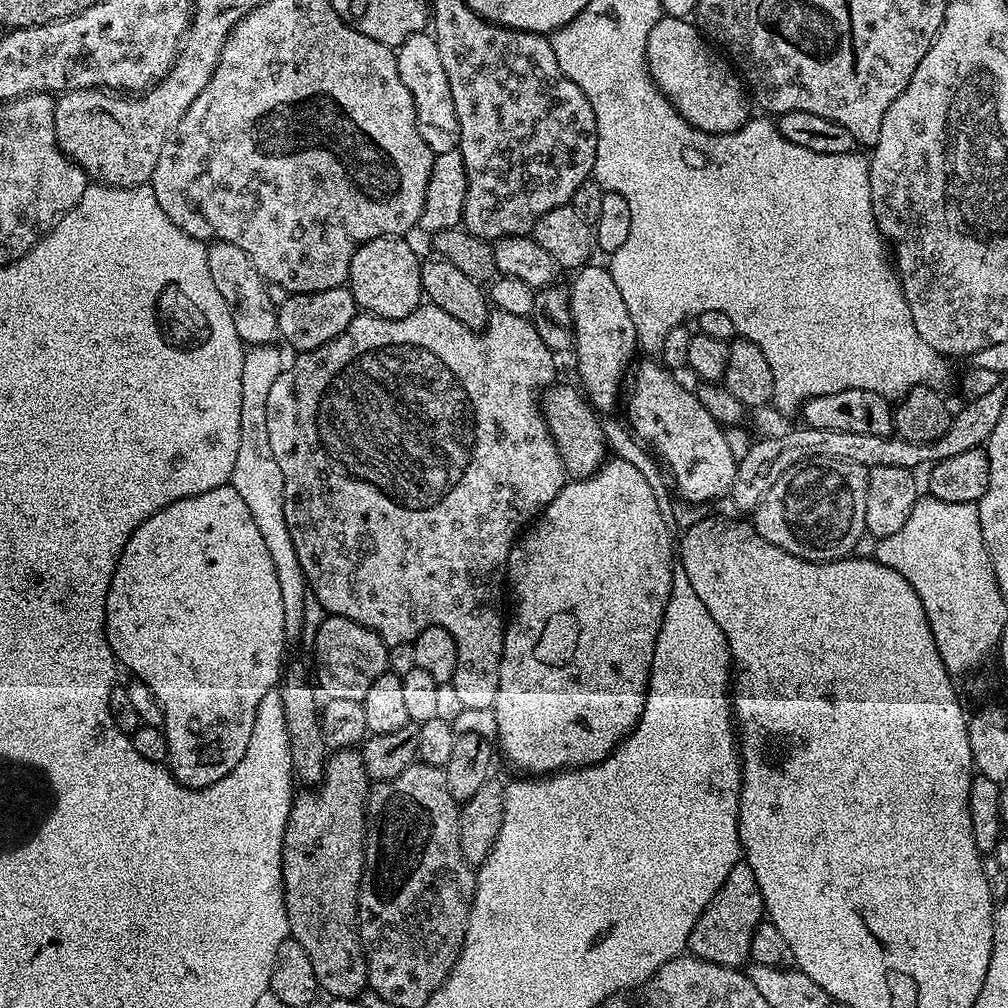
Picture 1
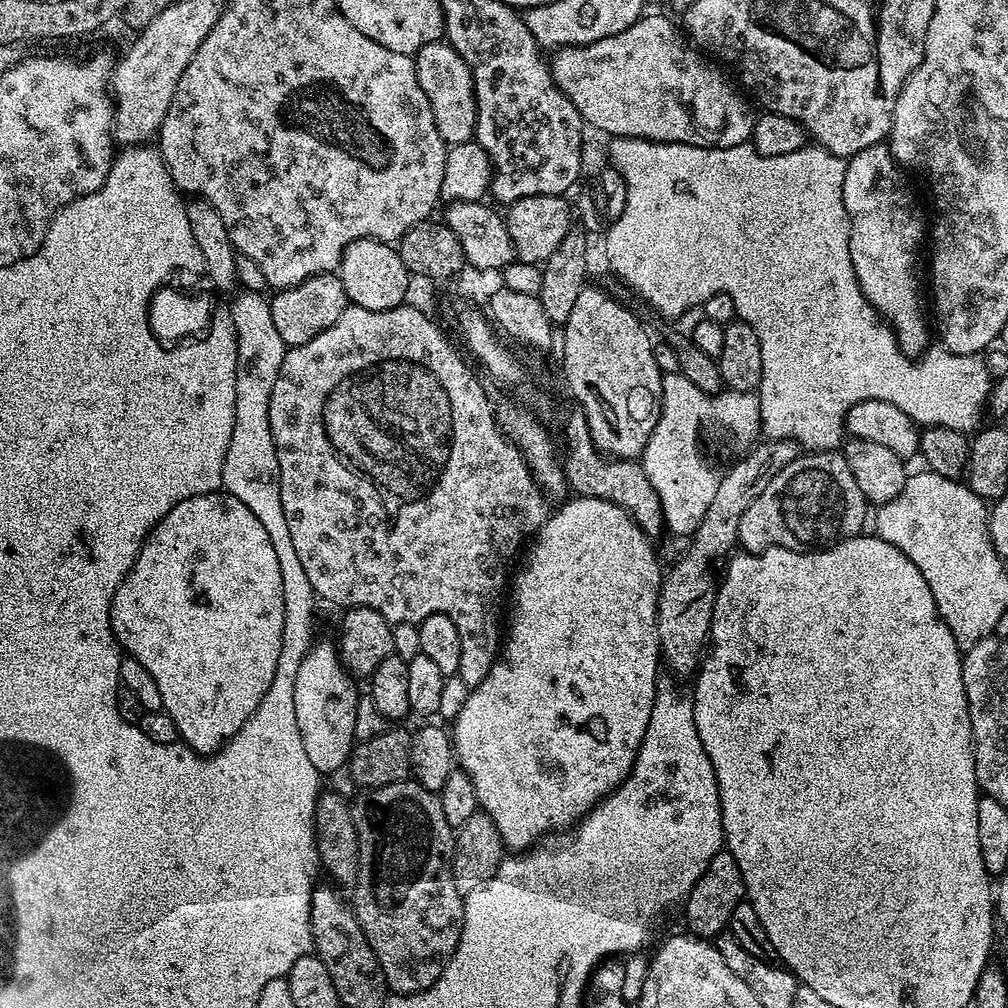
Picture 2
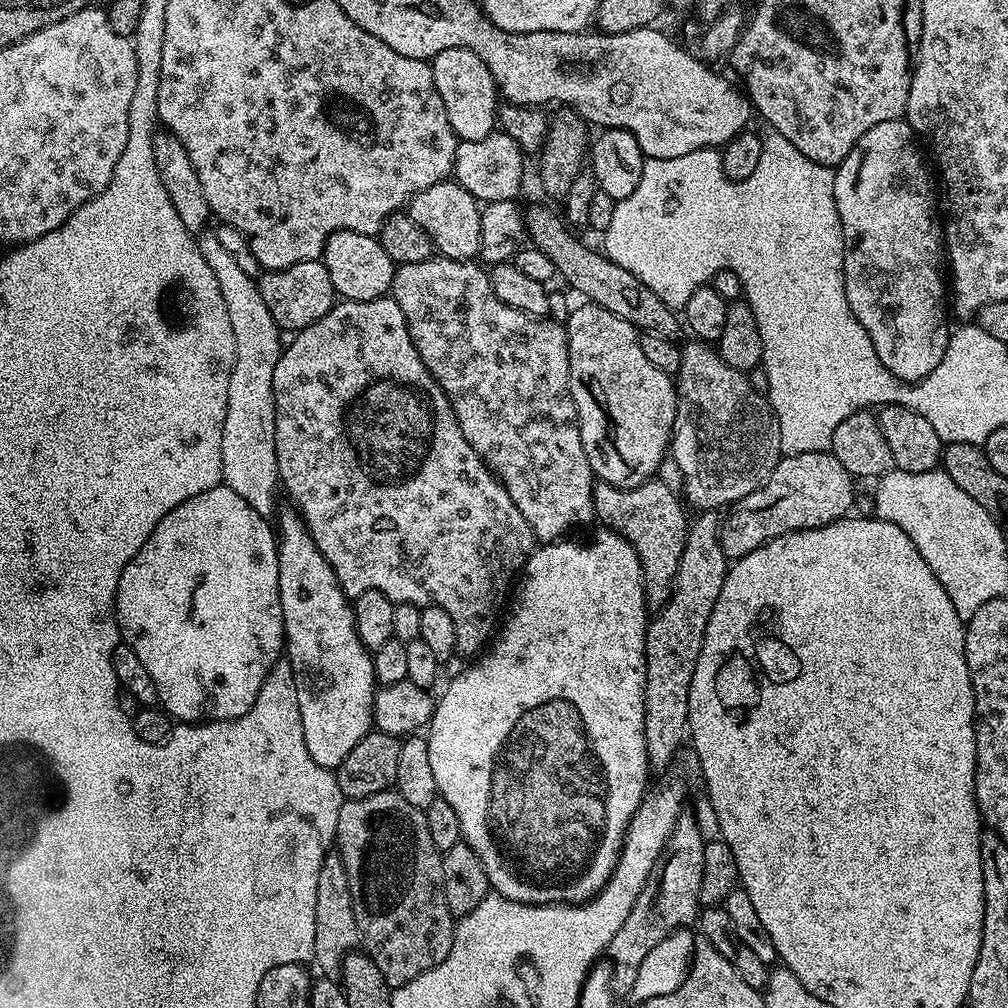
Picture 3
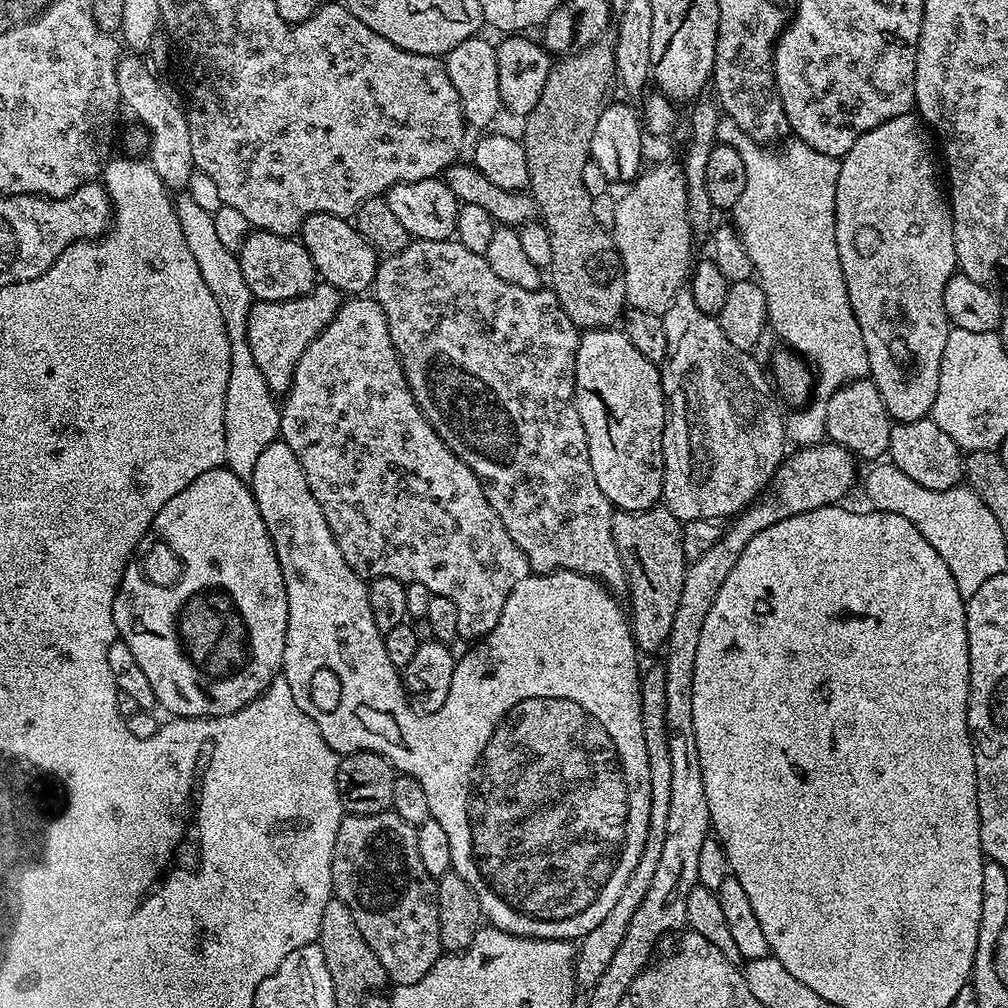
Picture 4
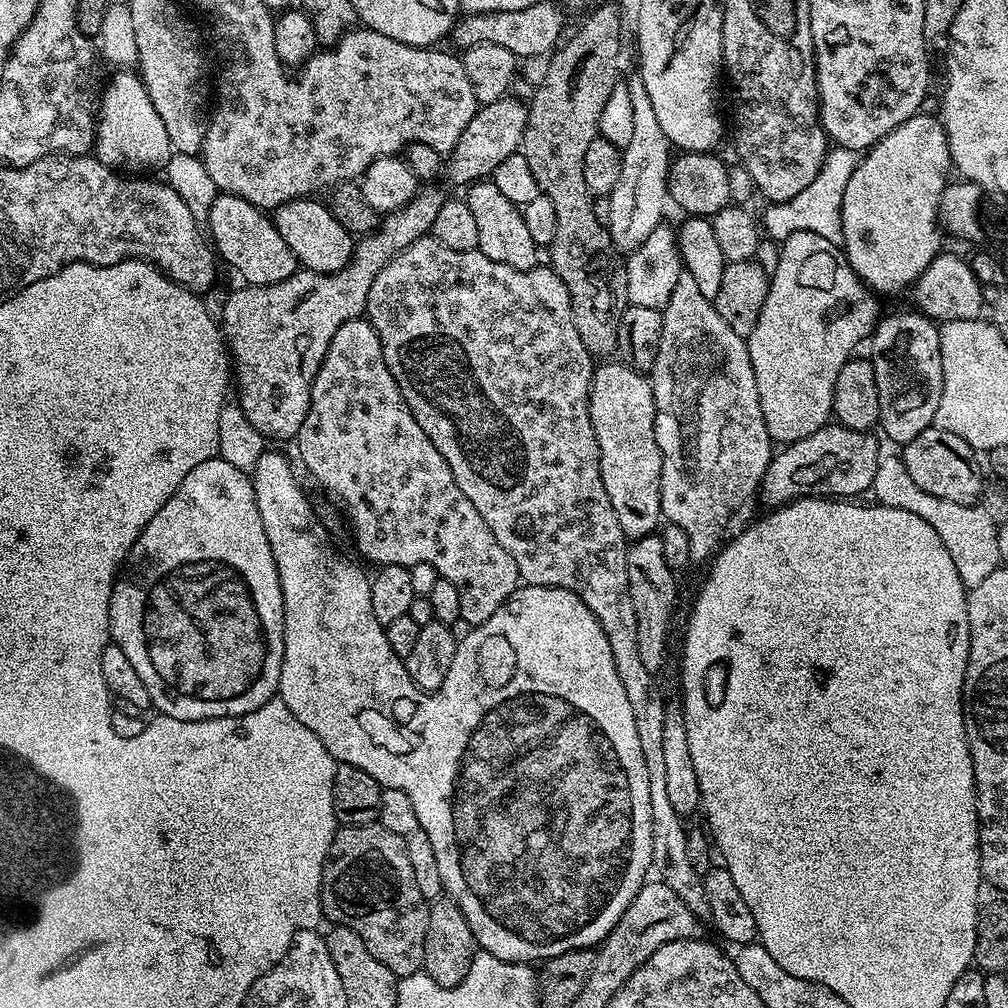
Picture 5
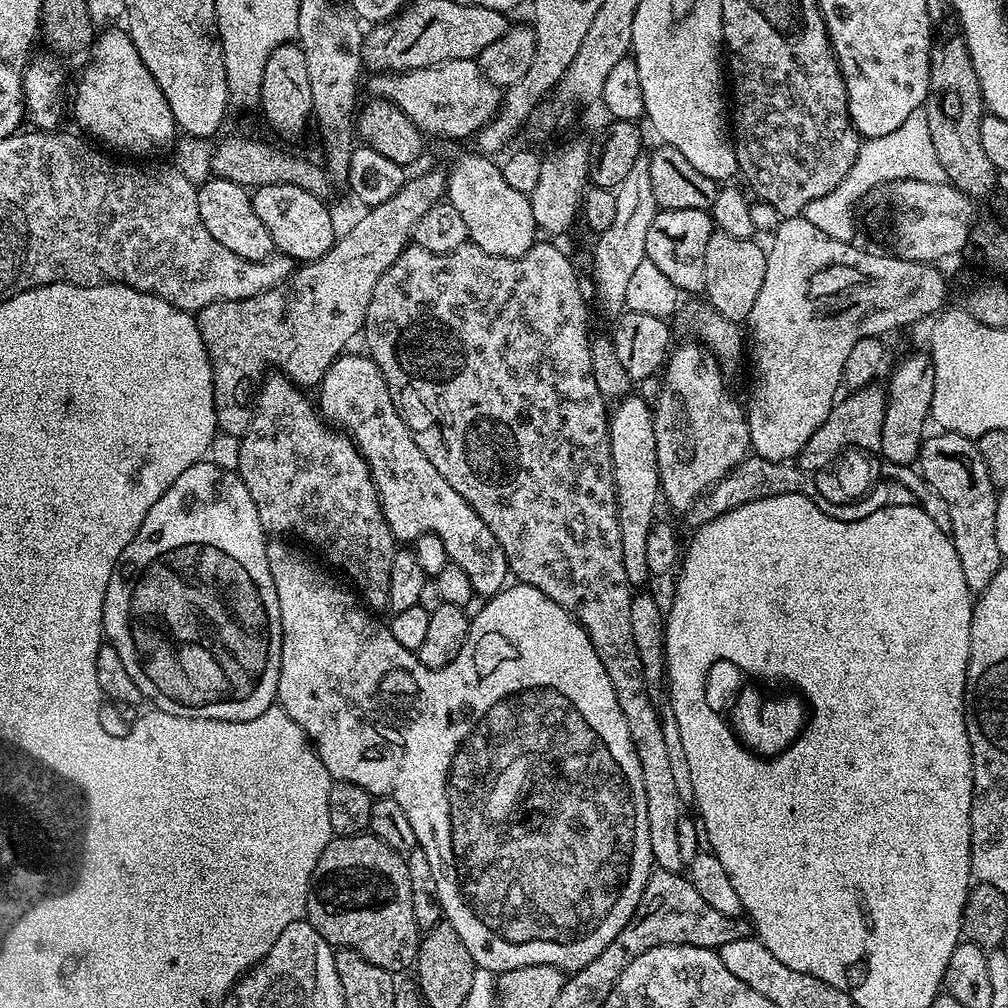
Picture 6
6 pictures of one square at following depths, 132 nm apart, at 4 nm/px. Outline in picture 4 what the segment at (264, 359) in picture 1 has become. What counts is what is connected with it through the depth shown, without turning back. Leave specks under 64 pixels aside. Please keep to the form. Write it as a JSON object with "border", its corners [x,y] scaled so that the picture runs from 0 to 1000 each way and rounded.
{"border":[[[179,192],[174,195],[175,211],[177,212],[177,224],[181,224],[181,236],[185,236],[185,245],[192,260],[196,260],[196,268],[204,279],[208,292],[212,292],[212,300],[216,300],[216,309],[220,311],[220,323],[224,323],[224,335],[228,335],[228,379],[224,379],[224,450],[222,460],[232,471],[242,477],[249,477],[252,470],[252,461],[256,459],[256,450],[268,442],[278,432],[278,406],[275,394],[264,383],[264,375],[260,375],[260,367],[256,367],[256,359],[252,359],[252,351],[248,351],[248,339],[246,338],[246,313],[252,301],[252,295],[248,284],[244,284],[244,275],[240,273],[240,264],[235,251],[230,250],[222,243],[218,235],[218,226],[214,218],[193,198],[190,194]]]}

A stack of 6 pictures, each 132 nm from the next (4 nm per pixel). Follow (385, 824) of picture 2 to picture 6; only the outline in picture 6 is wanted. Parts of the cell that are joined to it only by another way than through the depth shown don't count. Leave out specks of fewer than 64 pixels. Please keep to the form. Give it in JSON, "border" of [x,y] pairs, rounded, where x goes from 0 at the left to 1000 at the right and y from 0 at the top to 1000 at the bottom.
{"border":[[[368,827],[333,829],[326,837],[322,837],[319,843],[319,851],[315,851],[315,859],[312,859],[312,867],[306,880],[304,912],[308,919],[312,919],[312,923],[315,923],[315,927],[319,927],[319,931],[323,931],[325,937],[332,938],[334,941],[349,940],[355,946],[359,946],[359,950],[363,950],[363,954],[371,954],[371,958],[379,958],[384,964],[397,966],[412,957],[413,947],[417,941],[419,922],[411,911],[411,887],[407,887],[407,863],[405,862],[405,855],[398,846],[387,843],[387,839],[383,839],[383,835],[379,835],[374,829]]]}

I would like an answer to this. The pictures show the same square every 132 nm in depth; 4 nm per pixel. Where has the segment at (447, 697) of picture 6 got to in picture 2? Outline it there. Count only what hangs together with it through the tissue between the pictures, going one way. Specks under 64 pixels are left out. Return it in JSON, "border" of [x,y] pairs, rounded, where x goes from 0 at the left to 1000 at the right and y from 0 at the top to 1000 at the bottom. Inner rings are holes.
{"border":[[[571,492],[557,499],[555,504],[556,508],[549,507],[527,537],[528,545],[520,556],[520,564],[513,569],[512,580],[509,583],[507,580],[508,620],[505,623],[503,620],[498,642],[488,658],[486,669],[482,669],[475,681],[465,686],[446,722],[452,753],[455,761],[470,778],[475,805],[481,806],[490,815],[497,833],[500,834],[500,840],[504,843],[523,843],[537,831],[568,820],[600,790],[610,786],[611,781],[623,771],[625,764],[631,759],[631,749],[647,711],[647,701],[651,699],[651,666],[656,666],[657,663],[655,634],[651,624],[651,602],[655,592],[657,563],[655,567],[651,548],[647,545],[648,537],[632,522],[624,508],[617,506],[609,498]],[[311,638],[310,643],[300,653],[300,661],[296,661],[296,673],[292,673],[292,709],[296,712],[296,728],[300,728],[300,741],[304,743],[306,756],[313,761],[314,767],[333,766],[344,759],[351,741],[351,708],[355,686],[349,678],[350,672],[337,655],[337,649],[332,638]]]}

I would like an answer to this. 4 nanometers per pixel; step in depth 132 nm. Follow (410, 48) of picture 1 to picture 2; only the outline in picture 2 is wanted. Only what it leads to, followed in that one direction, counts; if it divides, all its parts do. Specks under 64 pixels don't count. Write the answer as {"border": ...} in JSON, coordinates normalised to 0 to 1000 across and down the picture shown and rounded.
{"border":[[[439,39],[416,48],[411,59],[415,85],[419,85],[419,93],[427,97],[427,109],[431,109],[431,125],[435,125],[435,133],[438,133],[441,143],[447,145],[469,138],[472,133],[472,94],[467,63]]]}

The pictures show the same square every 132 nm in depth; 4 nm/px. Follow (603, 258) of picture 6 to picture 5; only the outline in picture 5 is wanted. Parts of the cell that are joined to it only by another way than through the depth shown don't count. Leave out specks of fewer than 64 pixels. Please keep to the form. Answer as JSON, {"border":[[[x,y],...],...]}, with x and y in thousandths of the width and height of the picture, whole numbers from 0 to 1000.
{"border":[[[627,73],[627,76],[622,76],[621,82],[625,89],[625,105],[629,108],[629,130],[625,132],[625,145],[621,145],[617,149],[619,156],[617,157],[617,173],[613,177],[613,185],[609,185],[607,191],[602,194],[605,200],[605,220],[601,225],[608,244],[616,251],[625,252],[633,244],[637,244],[637,240],[641,240],[641,236],[645,236],[645,232],[649,232],[651,226],[660,221],[659,205],[664,205],[665,202],[663,165],[669,147],[664,143],[661,133],[657,130],[657,124],[653,122],[653,117],[649,113],[649,104],[645,101],[645,93],[641,93],[641,85],[637,81],[637,77],[634,73]]]}

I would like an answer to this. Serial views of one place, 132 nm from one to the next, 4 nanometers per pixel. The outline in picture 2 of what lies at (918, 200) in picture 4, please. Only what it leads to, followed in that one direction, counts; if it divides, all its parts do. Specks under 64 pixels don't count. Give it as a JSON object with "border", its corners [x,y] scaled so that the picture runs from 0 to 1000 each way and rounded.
{"border":[[[874,141],[867,145],[859,145],[851,153],[847,153],[839,162],[839,173],[835,181],[835,198],[839,204],[839,212],[844,220],[843,224],[843,260],[847,260],[847,272],[851,276],[851,284],[855,288],[857,295],[867,304],[874,314],[879,318],[882,325],[889,330],[890,342],[902,351],[916,351],[921,348],[923,338],[921,338],[921,325],[923,329],[923,317],[917,314],[917,302],[919,306],[919,290],[913,287],[913,241],[919,238],[919,218],[913,215],[913,210],[909,207],[909,194],[901,188],[901,183],[897,180],[898,172],[891,166],[889,159],[885,155],[884,146],[880,142]]]}

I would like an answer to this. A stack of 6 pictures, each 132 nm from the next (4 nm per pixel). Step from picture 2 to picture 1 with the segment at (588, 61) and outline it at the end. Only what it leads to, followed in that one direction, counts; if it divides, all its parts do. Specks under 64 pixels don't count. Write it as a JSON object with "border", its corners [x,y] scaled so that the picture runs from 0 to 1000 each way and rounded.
{"border":[[[656,15],[649,30],[645,30],[643,72],[681,122],[697,131],[715,135],[718,131],[732,129],[744,118],[744,95],[735,76],[723,66],[717,55],[710,56],[709,50],[699,33],[686,19]]]}

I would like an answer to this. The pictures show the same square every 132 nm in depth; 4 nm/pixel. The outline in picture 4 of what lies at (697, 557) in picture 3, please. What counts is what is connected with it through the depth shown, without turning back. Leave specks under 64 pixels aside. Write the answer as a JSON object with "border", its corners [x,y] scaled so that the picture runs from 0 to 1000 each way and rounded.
{"border":[[[651,657],[638,664],[635,673],[635,703],[637,704],[637,732],[641,732],[641,756],[645,756],[645,815],[641,823],[641,835],[637,838],[637,848],[629,863],[625,863],[625,871],[621,871],[621,879],[617,879],[617,887],[609,895],[609,900],[601,906],[601,911],[585,923],[585,927],[575,930],[569,944],[569,963],[572,977],[576,981],[586,982],[601,964],[605,950],[609,950],[613,938],[617,938],[617,931],[621,931],[621,923],[625,923],[625,911],[637,899],[637,891],[645,883],[645,875],[653,863],[653,854],[657,851],[657,838],[661,836],[661,812],[665,808],[665,743],[661,734],[661,669],[658,658]]]}

